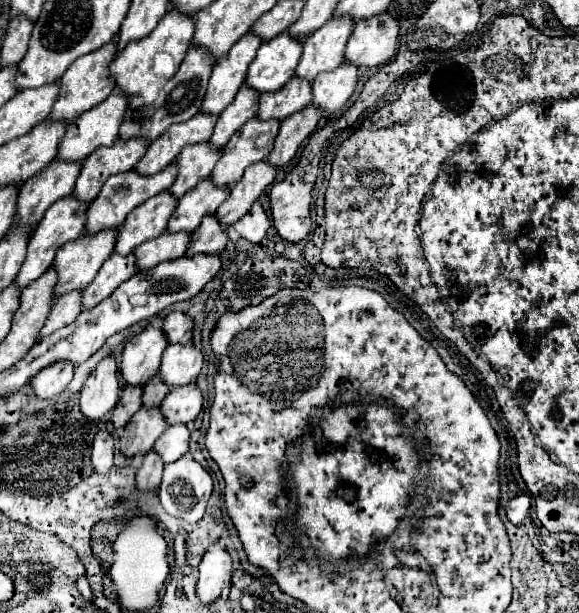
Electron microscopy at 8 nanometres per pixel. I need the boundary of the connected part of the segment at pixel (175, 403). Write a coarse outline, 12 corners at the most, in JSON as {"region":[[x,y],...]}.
{"region":[[194,384],[170,390],[160,406],[168,426],[186,426],[202,410]]}

